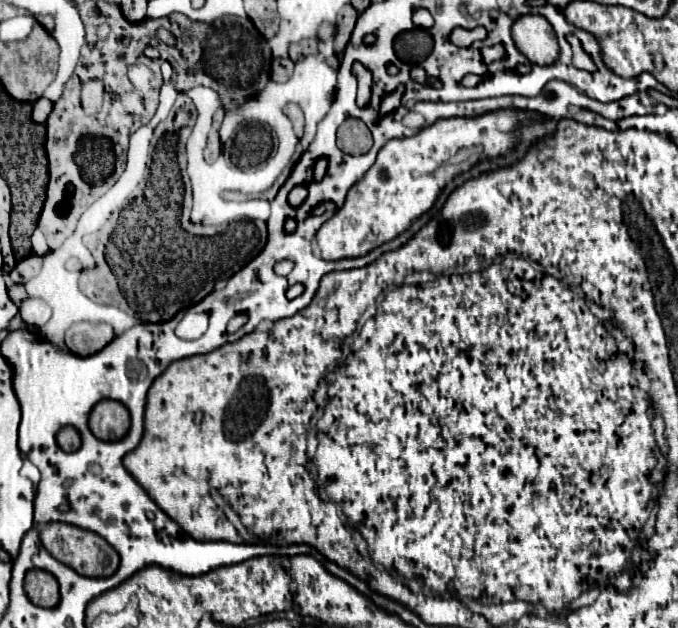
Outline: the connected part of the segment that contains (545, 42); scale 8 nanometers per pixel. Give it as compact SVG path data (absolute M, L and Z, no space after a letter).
M527 14L513 24L513 40L521 54L537 66L551 66L559 58L559 42L553 26L541 18Z

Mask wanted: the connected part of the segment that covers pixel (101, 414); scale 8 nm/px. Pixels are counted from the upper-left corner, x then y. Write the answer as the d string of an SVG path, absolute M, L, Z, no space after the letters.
M101 400L89 416L89 428L103 442L119 442L131 428L129 410L115 400Z

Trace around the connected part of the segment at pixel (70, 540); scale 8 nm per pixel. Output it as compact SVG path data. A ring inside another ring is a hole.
M51 522L45 530L41 530L41 542L53 558L73 568L81 576L111 576L119 568L119 554L115 552L115 548L105 538L89 530L63 522Z

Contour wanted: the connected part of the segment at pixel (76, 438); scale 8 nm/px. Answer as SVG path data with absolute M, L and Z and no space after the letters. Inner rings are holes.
M66 426L62 428L56 437L56 441L58 446L65 452L73 452L80 448L81 446L81 436L78 432L74 432L73 430L65 429L75 429L72 426Z

